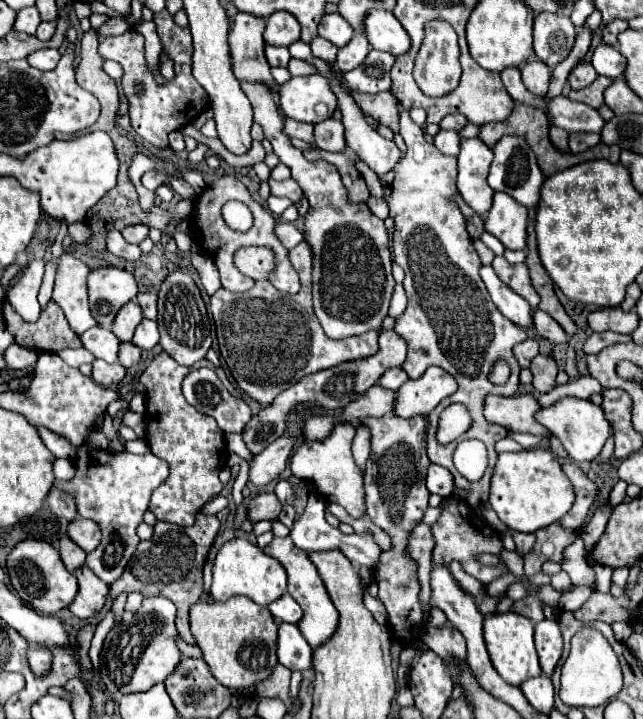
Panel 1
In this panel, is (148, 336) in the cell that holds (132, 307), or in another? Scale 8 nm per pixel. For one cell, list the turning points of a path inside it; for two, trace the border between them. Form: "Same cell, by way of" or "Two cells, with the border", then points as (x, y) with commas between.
Two cells, with the border (132, 342), (134, 333), (136, 332), (138, 325), (140, 325), (142, 319), (145, 318)

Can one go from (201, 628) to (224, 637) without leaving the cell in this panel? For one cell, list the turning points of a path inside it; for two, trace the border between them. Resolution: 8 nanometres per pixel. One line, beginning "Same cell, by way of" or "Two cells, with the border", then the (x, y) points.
Same cell, by way of (213, 627)

